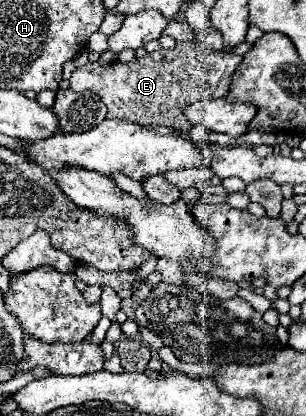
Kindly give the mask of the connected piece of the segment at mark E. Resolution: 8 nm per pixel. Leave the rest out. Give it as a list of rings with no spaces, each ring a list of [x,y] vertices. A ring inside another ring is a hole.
[[[190,42],[190,44],[176,44],[172,50],[156,50],[146,54],[144,58],[134,58],[132,62],[110,62],[108,66],[102,66],[100,62],[88,62],[82,68],[76,68],[76,72],[70,78],[70,86],[82,88],[82,90],[92,90],[96,92],[102,102],[108,108],[106,118],[118,118],[118,120],[128,120],[140,126],[166,126],[174,132],[178,132],[182,138],[190,138],[192,124],[184,116],[184,108],[190,106],[192,102],[204,100],[204,98],[224,98],[230,92],[232,86],[232,76],[242,62],[242,56],[230,54],[224,56],[222,52],[208,50],[202,42]]]

